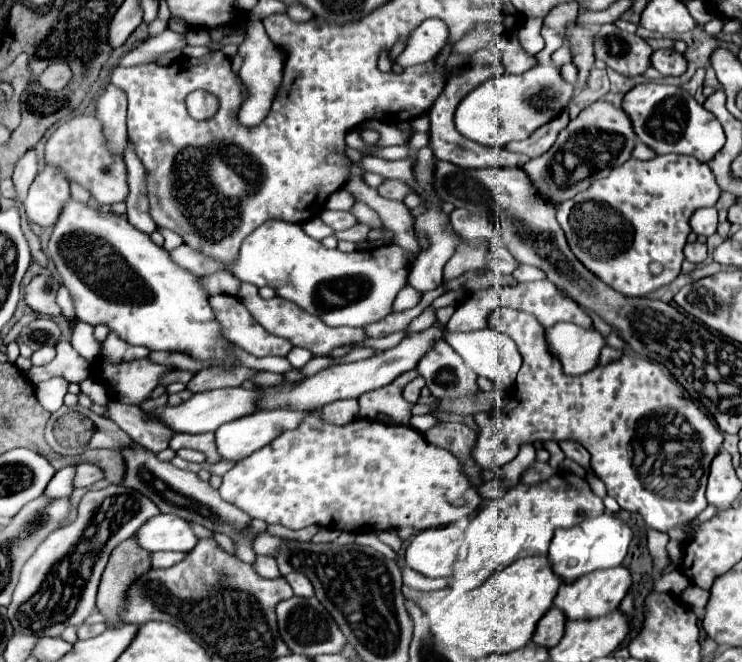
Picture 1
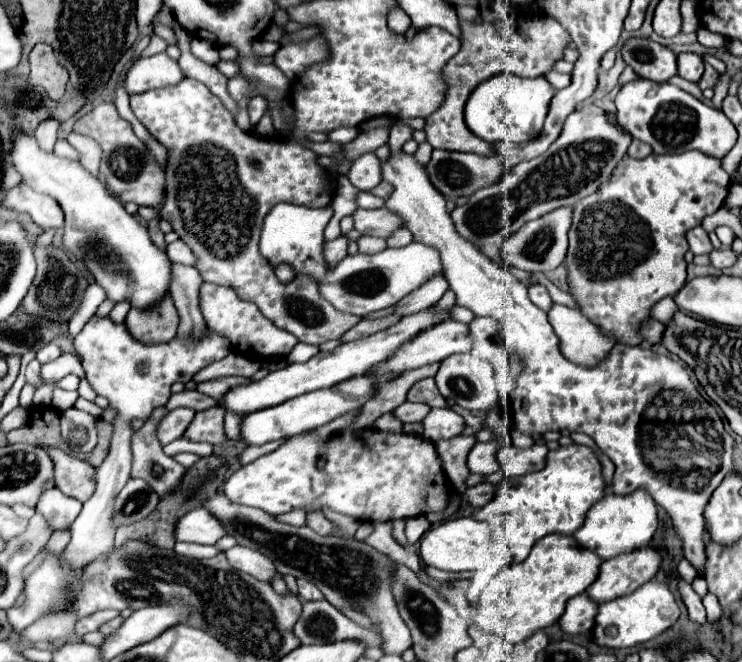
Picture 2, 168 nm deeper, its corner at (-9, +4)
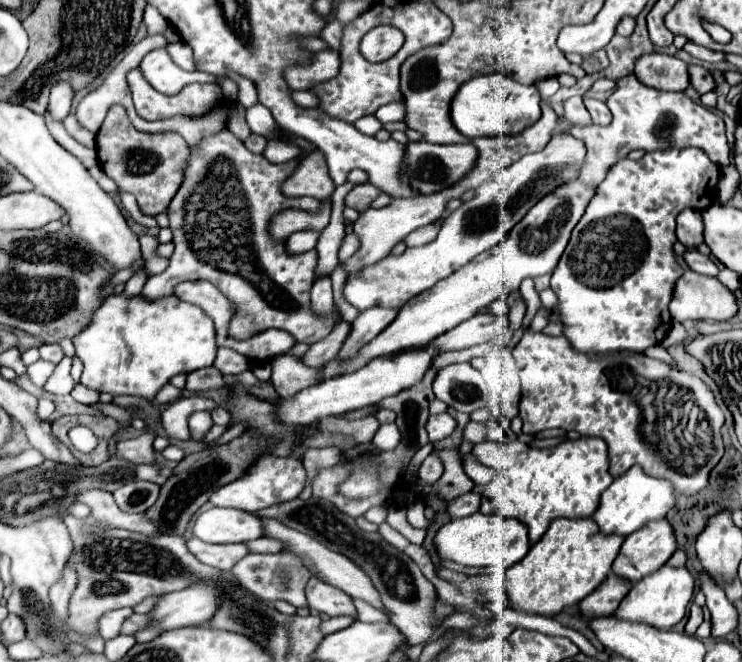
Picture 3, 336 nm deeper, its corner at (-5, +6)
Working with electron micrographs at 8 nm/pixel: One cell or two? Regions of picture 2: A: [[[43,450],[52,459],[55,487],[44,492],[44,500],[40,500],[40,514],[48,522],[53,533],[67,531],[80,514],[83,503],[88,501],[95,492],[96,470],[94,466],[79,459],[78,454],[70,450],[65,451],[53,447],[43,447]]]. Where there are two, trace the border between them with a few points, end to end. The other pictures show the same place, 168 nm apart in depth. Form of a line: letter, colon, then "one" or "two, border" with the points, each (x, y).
A: two, border (55, 487), (69, 496), (82, 503)

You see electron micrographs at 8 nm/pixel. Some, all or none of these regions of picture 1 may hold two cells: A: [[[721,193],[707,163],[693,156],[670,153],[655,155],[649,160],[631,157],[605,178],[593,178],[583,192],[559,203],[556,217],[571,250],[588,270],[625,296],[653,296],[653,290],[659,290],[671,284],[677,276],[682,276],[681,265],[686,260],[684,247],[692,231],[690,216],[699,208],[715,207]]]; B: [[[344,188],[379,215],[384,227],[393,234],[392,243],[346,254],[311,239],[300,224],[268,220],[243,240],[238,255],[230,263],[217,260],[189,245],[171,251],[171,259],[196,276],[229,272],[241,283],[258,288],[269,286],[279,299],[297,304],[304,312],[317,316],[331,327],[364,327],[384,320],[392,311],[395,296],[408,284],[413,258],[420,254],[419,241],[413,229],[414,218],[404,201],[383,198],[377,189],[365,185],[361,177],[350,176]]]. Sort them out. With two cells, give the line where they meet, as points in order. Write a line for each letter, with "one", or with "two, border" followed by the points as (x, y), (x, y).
A: one
B: two, border (392, 243), (398, 245), (413, 257)

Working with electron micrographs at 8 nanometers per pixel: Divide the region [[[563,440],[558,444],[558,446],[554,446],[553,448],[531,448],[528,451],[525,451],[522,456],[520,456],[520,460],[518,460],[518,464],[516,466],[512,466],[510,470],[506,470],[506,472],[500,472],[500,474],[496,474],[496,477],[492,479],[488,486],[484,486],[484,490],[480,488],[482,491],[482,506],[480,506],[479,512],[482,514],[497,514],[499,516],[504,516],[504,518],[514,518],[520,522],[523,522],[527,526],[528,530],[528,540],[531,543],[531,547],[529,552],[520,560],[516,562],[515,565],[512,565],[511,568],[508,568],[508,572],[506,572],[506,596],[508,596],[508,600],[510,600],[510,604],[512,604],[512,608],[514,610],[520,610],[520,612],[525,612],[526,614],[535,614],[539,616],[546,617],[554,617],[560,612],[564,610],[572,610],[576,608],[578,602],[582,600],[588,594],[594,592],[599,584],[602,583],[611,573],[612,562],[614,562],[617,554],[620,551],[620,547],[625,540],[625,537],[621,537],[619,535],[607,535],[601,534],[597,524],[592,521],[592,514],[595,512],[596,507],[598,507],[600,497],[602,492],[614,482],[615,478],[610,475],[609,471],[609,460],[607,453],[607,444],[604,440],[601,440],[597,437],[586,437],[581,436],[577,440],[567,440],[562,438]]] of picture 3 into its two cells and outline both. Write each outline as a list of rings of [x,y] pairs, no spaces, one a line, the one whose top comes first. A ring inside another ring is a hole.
[[[581,436],[577,440],[563,440],[553,448],[531,448],[525,451],[518,464],[506,472],[496,474],[482,491],[482,514],[497,514],[504,518],[514,518],[527,526],[529,543],[534,544],[542,538],[548,527],[557,518],[583,519],[591,517],[598,507],[602,492],[614,482],[610,475],[607,444],[597,437]]]
[[[591,517],[583,519],[557,518],[543,534],[542,538],[531,544],[529,552],[520,560],[508,568],[506,572],[506,596],[514,610],[520,610],[526,614],[554,617],[564,610],[576,608],[578,602],[588,594],[594,592],[611,573],[614,562],[625,537],[619,535],[601,534],[597,524]]]

